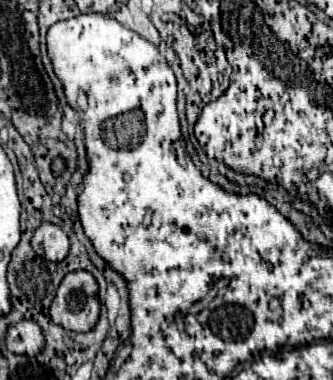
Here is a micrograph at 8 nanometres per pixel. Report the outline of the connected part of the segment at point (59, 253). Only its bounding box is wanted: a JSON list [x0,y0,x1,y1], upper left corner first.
[31,223,69,263]

